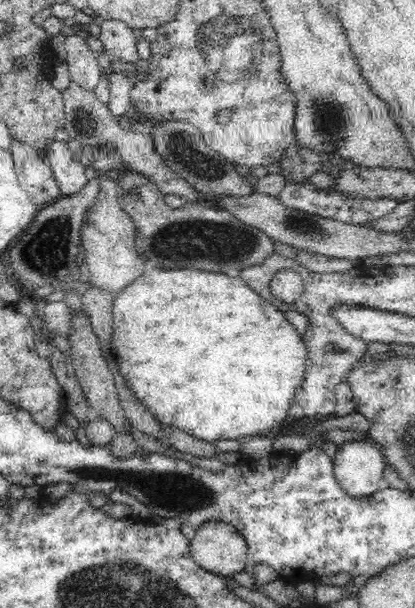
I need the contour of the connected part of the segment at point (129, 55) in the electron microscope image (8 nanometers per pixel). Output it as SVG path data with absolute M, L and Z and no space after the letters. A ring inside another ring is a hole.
M104 19L99 39L104 45L103 52L115 57L116 61L140 61L136 52L137 39L132 34L133 29L119 19Z

